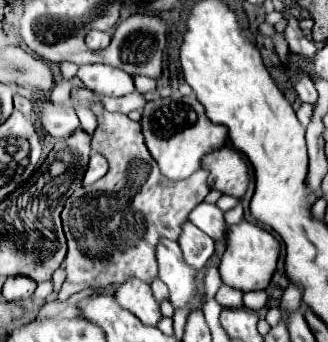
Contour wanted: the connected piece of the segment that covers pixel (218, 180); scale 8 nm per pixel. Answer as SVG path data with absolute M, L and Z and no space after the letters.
M230 146L208 152L202 158L202 168L208 170L208 184L214 190L242 198L248 188L248 166Z

